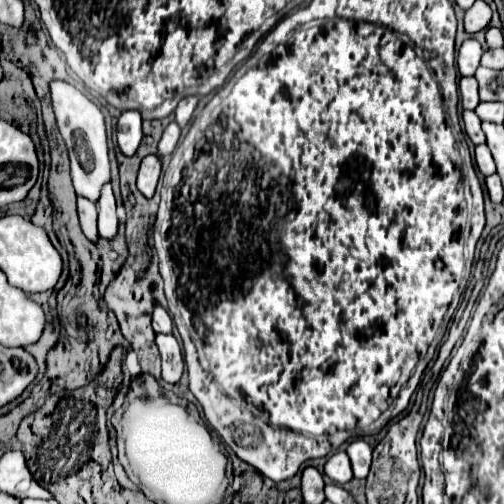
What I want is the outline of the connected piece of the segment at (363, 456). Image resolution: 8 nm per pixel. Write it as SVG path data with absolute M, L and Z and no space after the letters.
M354 440L346 446L346 454L352 460L352 470L356 478L366 478L372 464L372 446L364 440Z

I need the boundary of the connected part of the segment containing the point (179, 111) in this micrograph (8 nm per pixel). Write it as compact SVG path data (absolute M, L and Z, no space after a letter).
M186 96L186 98L178 104L174 116L176 116L176 122L178 122L180 126L186 126L186 124L190 122L190 118L192 118L196 106L198 106L198 100L200 100L198 96Z

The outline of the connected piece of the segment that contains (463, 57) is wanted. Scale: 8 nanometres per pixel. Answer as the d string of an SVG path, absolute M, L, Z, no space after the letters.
M470 38L462 44L460 52L458 52L458 70L462 76L474 76L476 68L480 66L480 58L482 58L482 46L478 40Z

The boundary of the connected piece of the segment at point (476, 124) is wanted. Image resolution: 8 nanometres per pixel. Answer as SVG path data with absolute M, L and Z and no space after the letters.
M464 110L464 124L466 124L466 132L468 132L468 136L470 136L470 140L474 142L474 144L484 144L486 142L486 136L484 136L484 132L482 132L482 122L480 122L480 118L476 116L476 112L474 110Z

